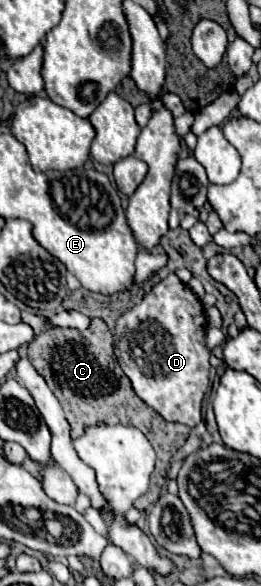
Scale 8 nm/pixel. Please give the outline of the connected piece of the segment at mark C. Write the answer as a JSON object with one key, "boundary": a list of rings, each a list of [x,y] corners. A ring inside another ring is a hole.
{"boundary":[[[92,318],[90,326],[86,330],[50,328],[46,332],[38,334],[28,344],[28,358],[30,358],[32,366],[36,368],[36,372],[46,380],[50,390],[60,400],[60,404],[66,412],[66,420],[72,426],[72,438],[80,436],[88,426],[124,424],[124,420],[146,432],[154,450],[158,452],[158,462],[156,462],[154,474],[150,478],[150,490],[144,496],[140,496],[134,504],[134,508],[144,514],[144,510],[160,498],[160,488],[166,482],[166,468],[170,466],[170,458],[180,448],[180,442],[186,442],[190,428],[184,424],[166,422],[156,410],[152,410],[146,402],[142,402],[136,396],[128,376],[124,376],[124,372],[114,356],[112,332],[106,326],[106,322],[100,318]],[[158,446],[170,446],[170,448],[162,450]]]}

